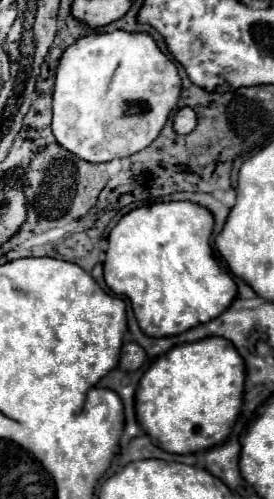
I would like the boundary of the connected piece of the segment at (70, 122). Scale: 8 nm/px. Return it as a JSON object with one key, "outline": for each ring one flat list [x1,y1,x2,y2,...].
{"outline":[[114,30,110,34,84,36,72,44,56,70,52,132,62,148,86,162,108,162,144,150,160,134,180,96,180,76,174,62,144,34]]}

